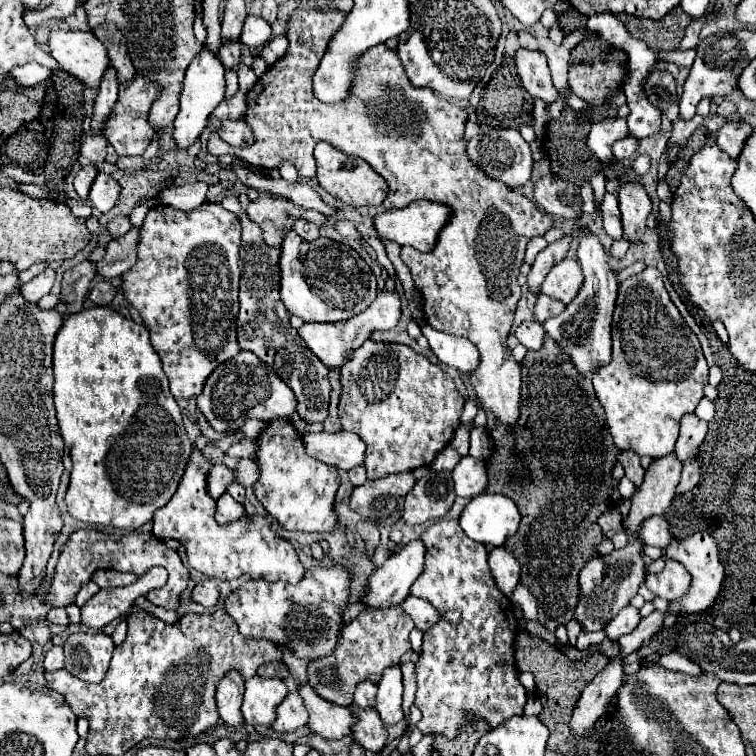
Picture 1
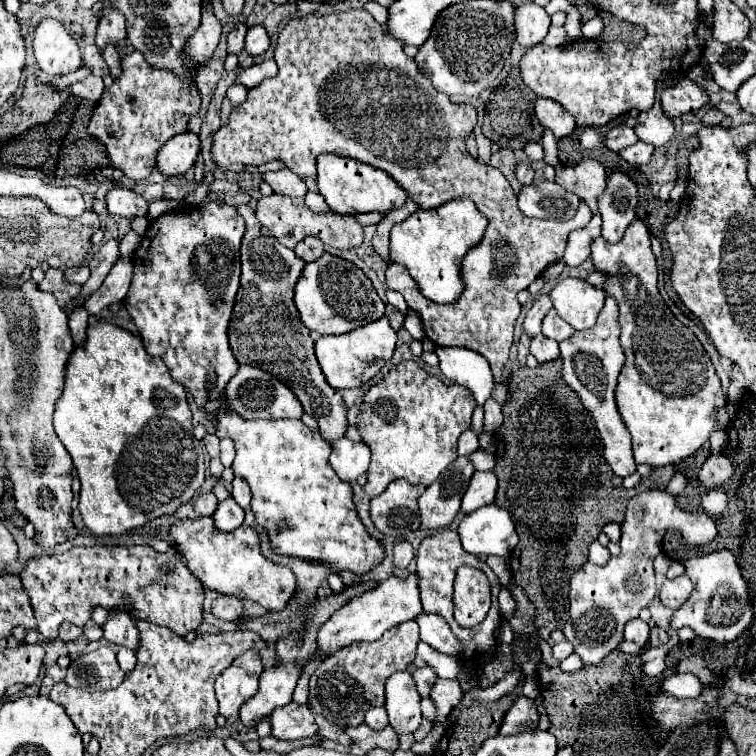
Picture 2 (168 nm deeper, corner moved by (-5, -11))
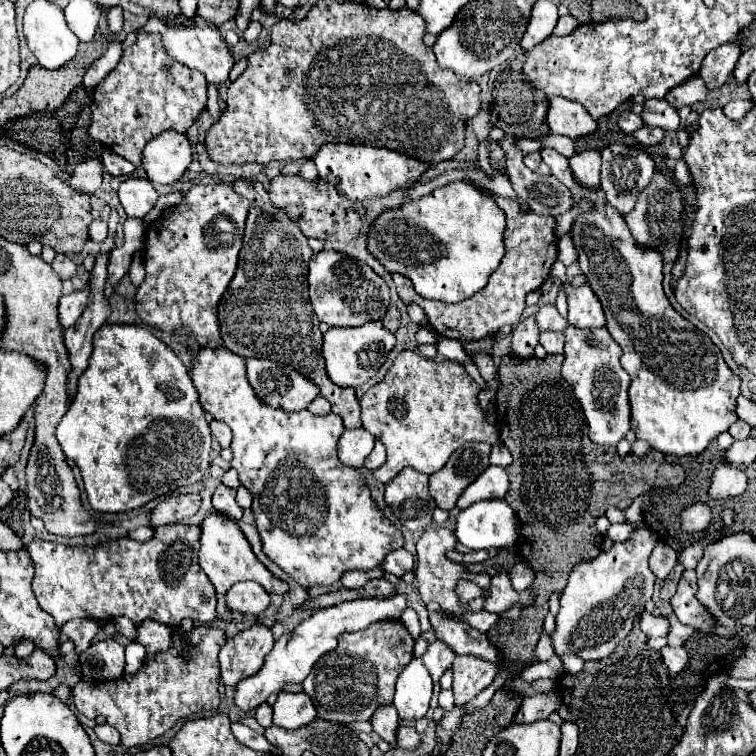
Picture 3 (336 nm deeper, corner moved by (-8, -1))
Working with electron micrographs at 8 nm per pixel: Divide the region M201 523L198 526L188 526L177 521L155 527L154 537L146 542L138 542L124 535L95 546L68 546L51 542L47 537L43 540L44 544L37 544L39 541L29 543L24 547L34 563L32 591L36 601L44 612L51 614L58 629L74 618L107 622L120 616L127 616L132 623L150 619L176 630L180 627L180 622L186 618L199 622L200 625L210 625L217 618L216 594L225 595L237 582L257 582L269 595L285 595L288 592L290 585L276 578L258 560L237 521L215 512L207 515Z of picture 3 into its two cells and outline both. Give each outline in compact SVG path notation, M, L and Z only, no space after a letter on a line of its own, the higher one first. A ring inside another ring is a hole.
M220 513L209 514L201 522L199 563L203 573L210 579L217 593L225 595L237 582L253 581L262 586L268 594L285 595L290 588L287 582L276 578L254 554L250 542L238 527L237 521Z
M177 521L154 529L154 537L146 542L138 542L124 535L95 546L68 546L51 542L47 537L43 540L44 544L37 544L39 541L35 541L25 545L25 550L34 563L32 591L40 608L51 614L58 629L74 618L107 622L120 616L127 616L132 623L145 619L155 620L173 630L178 629L180 622L186 618L199 622L200 625L210 625L217 618L217 592L199 563L200 525L188 526Z

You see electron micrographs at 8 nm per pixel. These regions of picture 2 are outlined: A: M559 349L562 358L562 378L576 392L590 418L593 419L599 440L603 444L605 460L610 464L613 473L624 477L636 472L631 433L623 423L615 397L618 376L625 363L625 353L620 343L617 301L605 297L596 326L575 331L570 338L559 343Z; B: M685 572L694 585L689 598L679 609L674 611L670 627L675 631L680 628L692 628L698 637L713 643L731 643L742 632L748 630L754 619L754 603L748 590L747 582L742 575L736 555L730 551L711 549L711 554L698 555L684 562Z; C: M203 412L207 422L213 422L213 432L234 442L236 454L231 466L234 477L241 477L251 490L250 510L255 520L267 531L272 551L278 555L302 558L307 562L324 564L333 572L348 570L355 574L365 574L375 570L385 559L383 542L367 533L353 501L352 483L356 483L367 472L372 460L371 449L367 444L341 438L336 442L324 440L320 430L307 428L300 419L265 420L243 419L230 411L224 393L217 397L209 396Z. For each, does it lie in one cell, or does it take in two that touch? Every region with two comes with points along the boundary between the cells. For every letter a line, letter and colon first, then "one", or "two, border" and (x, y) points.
A: one
B: one
C: two, border (332, 442), (328, 463), (342, 479), (351, 483)

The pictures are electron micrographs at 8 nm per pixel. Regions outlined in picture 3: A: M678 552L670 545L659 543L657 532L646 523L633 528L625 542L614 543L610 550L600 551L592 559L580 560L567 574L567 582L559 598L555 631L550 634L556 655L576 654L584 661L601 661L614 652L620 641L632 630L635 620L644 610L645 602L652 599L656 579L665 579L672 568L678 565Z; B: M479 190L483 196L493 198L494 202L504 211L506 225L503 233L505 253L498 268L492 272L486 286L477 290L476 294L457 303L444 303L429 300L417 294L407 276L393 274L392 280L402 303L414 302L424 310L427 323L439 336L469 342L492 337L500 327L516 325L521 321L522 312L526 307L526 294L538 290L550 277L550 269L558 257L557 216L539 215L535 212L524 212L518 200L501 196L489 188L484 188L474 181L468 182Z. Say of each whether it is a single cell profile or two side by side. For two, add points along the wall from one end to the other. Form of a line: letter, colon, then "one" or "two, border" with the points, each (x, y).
A: two, border (658, 543), (653, 547), (648, 559), (649, 568), (657, 577)
B: one

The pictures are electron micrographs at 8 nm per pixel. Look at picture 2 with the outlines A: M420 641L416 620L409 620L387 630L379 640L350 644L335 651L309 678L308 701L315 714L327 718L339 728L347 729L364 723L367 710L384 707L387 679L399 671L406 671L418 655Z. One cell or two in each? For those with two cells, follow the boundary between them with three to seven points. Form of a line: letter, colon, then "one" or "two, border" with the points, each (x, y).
A: one

